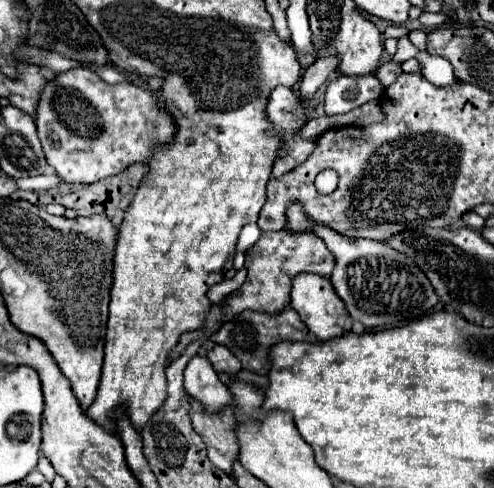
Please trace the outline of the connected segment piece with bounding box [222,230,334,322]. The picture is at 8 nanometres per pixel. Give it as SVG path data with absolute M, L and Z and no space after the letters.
M262 232L258 242L246 250L246 282L240 286L238 292L232 292L226 302L222 304L224 318L222 322L234 318L238 312L256 310L256 312L282 312L290 304L290 288L292 278L310 272L322 278L328 278L334 268L334 256L322 242L322 238L314 236L312 232Z

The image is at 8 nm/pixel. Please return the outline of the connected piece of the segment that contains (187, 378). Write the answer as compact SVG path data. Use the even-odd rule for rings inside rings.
M198 354L192 356L184 368L184 388L210 412L214 412L216 408L224 408L232 402L228 386L220 382L208 360Z

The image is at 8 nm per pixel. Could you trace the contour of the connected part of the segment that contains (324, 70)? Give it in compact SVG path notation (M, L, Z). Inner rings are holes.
M326 56L326 58L318 58L302 76L300 82L300 96L304 102L308 102L314 92L318 90L318 86L322 86L328 76L332 76L338 68L338 56Z

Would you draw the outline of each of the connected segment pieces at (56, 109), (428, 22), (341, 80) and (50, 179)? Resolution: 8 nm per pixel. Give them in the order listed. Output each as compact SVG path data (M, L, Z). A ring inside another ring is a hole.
M76 68L58 74L42 92L36 128L48 164L68 184L92 184L124 172L132 162L146 162L156 146L168 146L174 136L174 120L166 116L156 94L130 82L106 84L92 70Z
M440 11L438 14L432 14L432 12L422 12L422 16L420 16L420 22L422 22L424 26L430 26L430 28L442 26L446 20L448 20L448 16L444 11Z
M338 74L328 82L324 110L328 116L346 114L370 100L380 98L382 86L372 74L366 76L344 76Z
M56 174L40 175L35 177L21 178L16 180L18 189L21 190L46 190L56 187L60 178Z

